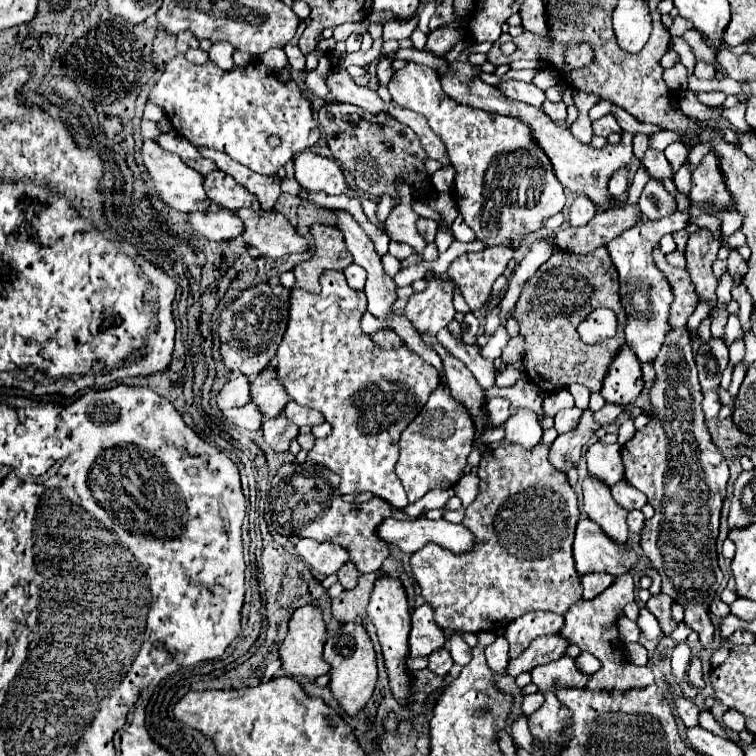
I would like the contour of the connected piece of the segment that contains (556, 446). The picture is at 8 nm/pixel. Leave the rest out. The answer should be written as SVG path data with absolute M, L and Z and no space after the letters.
M584 410L584 414L580 416L580 422L576 424L576 430L572 430L572 434L560 434L552 444L550 462L558 470L568 472L572 466L576 466L584 444L588 444L588 440L594 436L596 430L598 430L598 424L594 422L592 410Z

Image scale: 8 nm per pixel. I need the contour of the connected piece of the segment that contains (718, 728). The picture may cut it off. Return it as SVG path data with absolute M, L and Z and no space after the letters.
M706 710L700 711L699 725L717 736L720 736L728 740L730 739L730 736L727 733L727 731L724 729L724 727L722 727L720 723L718 723L713 718L712 714L709 711Z

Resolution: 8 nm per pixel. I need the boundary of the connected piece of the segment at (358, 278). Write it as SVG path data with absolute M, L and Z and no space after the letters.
M352 264L344 270L344 276L346 276L346 282L348 286L352 286L354 290L364 290L364 282L366 282L366 274L364 274L364 268L360 268L358 264Z

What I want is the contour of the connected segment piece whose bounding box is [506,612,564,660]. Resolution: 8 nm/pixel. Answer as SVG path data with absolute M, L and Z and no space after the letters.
M554 612L524 614L522 618L508 624L508 632L506 632L506 640L510 642L508 658L510 660L518 658L528 648L528 644L534 640L534 636L556 634L562 630L562 626L564 626L564 618Z

